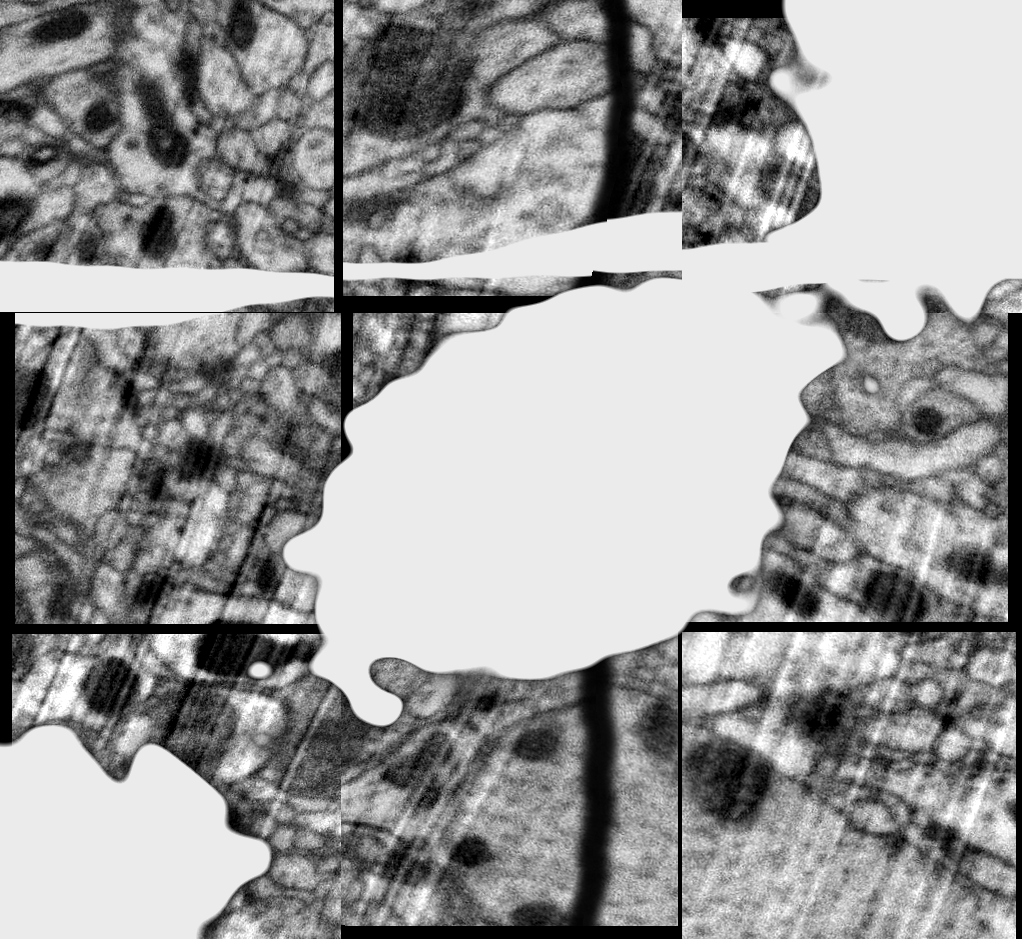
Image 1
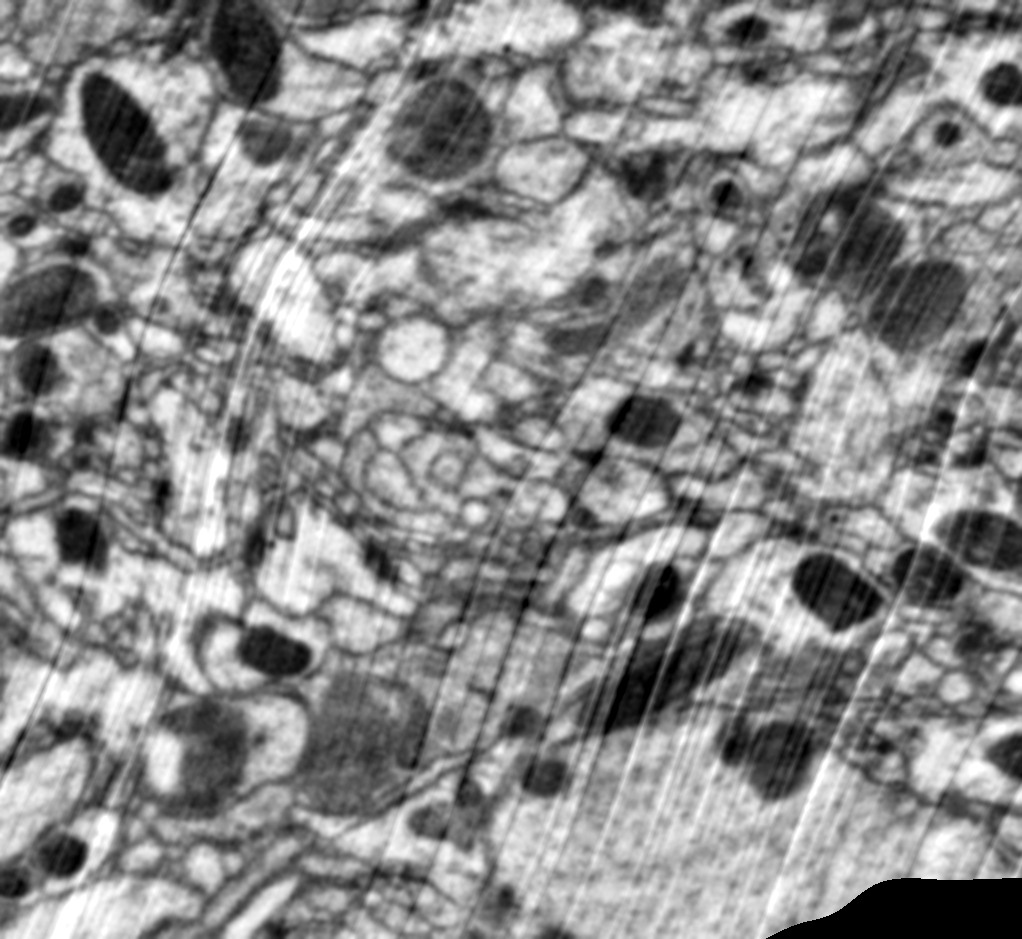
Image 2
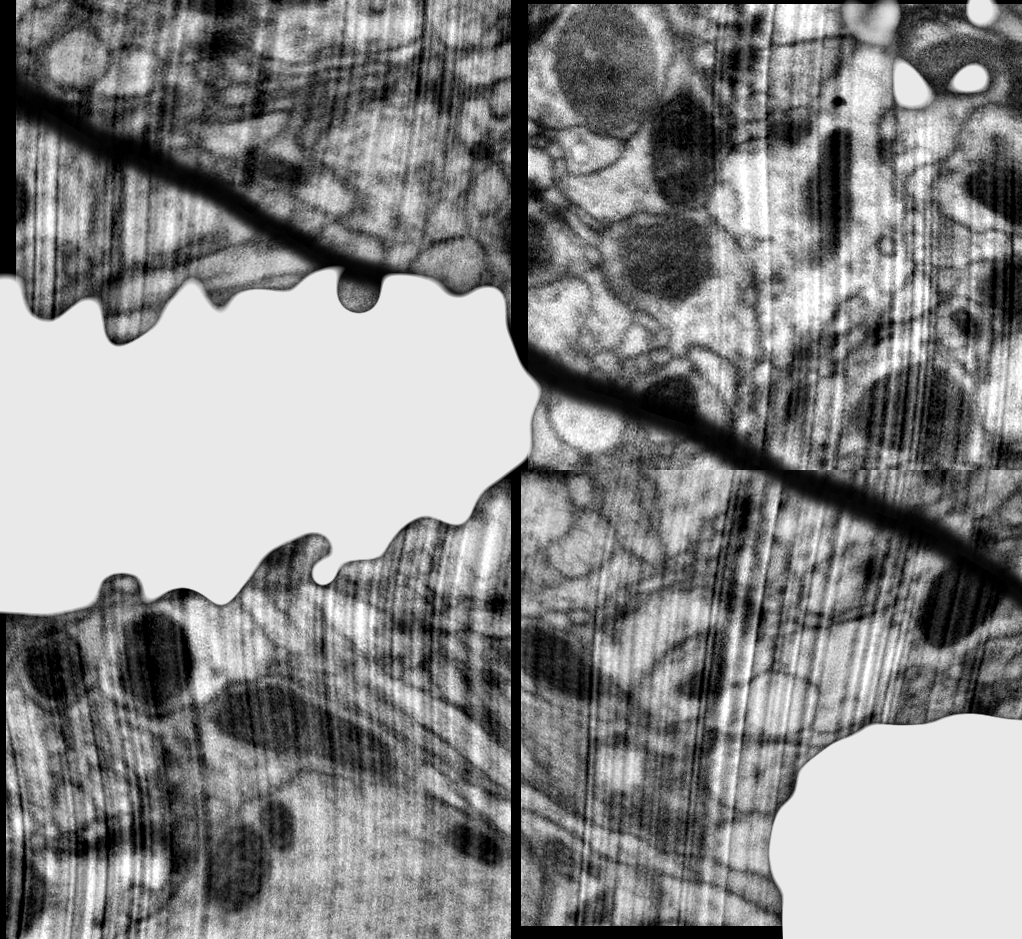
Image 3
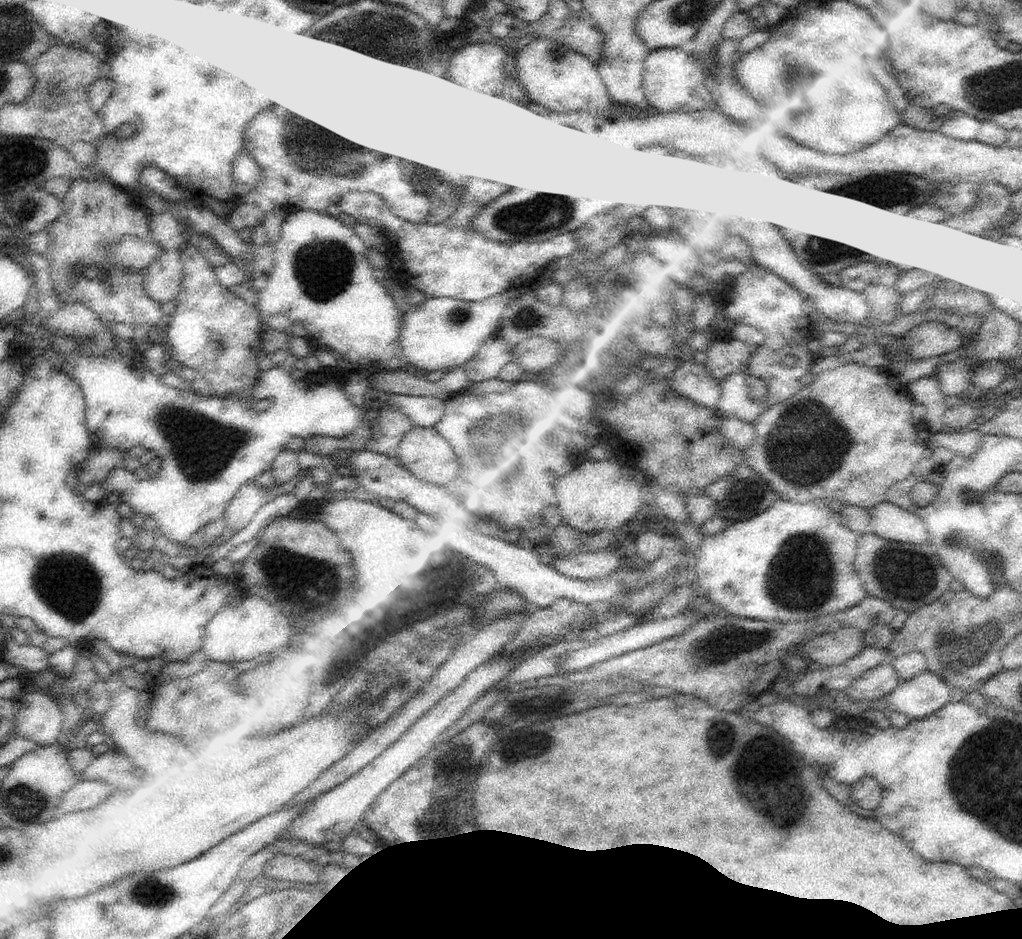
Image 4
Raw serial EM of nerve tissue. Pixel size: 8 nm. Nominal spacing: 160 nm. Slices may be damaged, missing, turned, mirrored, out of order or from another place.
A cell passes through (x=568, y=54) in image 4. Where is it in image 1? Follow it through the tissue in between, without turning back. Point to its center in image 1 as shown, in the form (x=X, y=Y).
(x=574, y=71)

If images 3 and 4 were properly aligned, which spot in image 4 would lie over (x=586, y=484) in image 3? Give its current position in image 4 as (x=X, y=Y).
(x=430, y=406)

